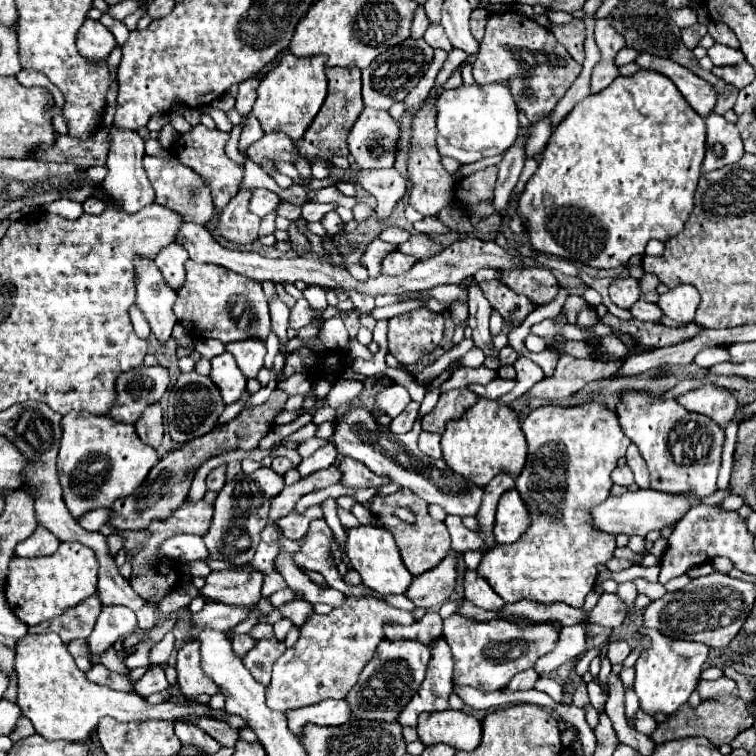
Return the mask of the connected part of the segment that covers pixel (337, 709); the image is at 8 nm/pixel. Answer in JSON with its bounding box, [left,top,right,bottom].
[285,699,353,735]

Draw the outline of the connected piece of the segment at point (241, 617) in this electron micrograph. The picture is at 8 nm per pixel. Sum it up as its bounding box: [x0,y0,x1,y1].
[191,603,255,631]

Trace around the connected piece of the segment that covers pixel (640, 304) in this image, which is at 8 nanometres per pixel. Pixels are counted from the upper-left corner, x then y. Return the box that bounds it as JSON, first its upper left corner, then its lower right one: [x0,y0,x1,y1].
[629,299,663,321]

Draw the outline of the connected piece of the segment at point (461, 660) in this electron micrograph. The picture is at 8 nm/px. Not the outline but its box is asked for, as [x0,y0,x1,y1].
[443,613,559,691]

